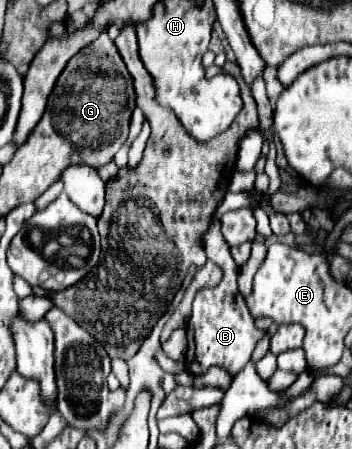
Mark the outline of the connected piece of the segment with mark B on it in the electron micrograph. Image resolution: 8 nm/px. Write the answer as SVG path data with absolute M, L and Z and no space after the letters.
M219 219L211 221L211 227L203 237L203 247L205 247L207 257L211 261L215 261L223 269L225 275L217 287L203 288L195 295L193 313L187 321L187 337L189 337L187 369L193 375L203 375L209 367L219 365L225 371L229 371L231 375L235 375L249 363L257 341L261 341L261 337L265 337L267 331L261 331L255 327L253 317L249 315L249 309L245 305L245 299L241 297L241 293L237 289L239 267L235 265L235 261L229 253L229 245L225 245L225 237L221 237L221 221Z

